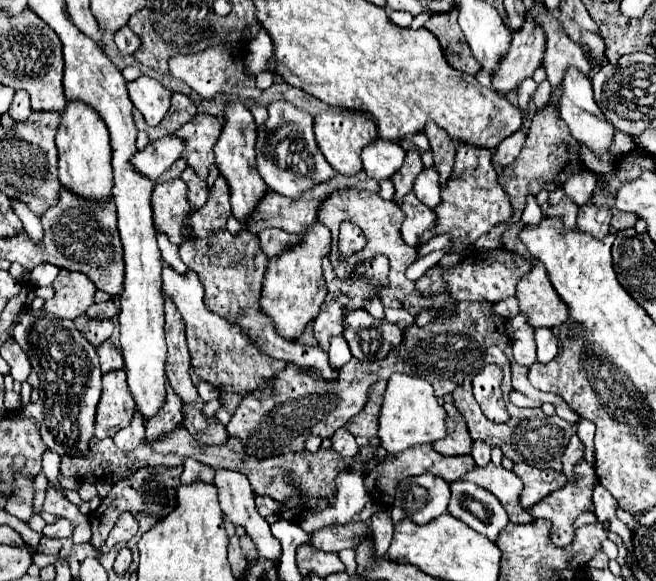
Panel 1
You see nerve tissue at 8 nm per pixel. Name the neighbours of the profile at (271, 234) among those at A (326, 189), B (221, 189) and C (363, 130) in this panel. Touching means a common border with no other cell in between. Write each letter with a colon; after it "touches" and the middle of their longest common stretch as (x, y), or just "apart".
A: touches (280, 228)
B: apart
C: apart

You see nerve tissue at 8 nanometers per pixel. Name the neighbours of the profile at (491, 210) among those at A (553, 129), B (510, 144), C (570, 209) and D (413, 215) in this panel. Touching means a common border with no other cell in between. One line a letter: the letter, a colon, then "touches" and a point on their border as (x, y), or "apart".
A: touches (511, 208)
B: touches (492, 162)
C: apart
D: touches (429, 230)

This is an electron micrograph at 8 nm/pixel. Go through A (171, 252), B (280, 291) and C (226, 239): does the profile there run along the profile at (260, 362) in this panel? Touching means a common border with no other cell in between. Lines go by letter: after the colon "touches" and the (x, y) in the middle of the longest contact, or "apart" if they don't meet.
A: touches (175, 269)
B: apart
C: touches (231, 321)

